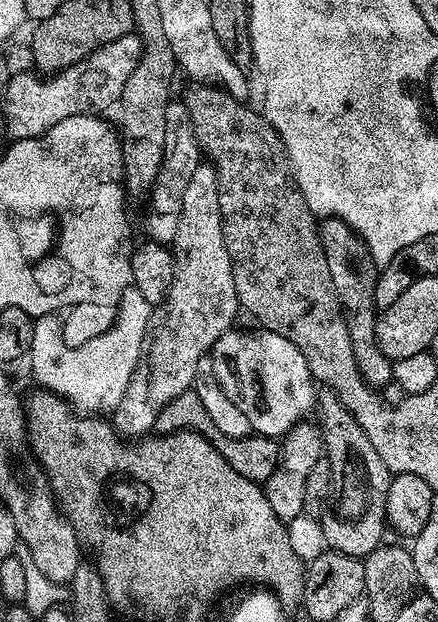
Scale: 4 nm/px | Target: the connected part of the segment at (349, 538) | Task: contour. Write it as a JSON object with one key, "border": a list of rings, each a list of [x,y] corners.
{"border":[[[334,405],[327,413],[330,423],[321,424],[324,457],[330,462],[332,481],[326,509],[320,516],[325,546],[332,551],[362,559],[383,546],[382,534],[388,531],[386,494],[392,472],[380,461],[380,453],[372,449],[372,441],[364,437],[364,429],[342,407]]]}

